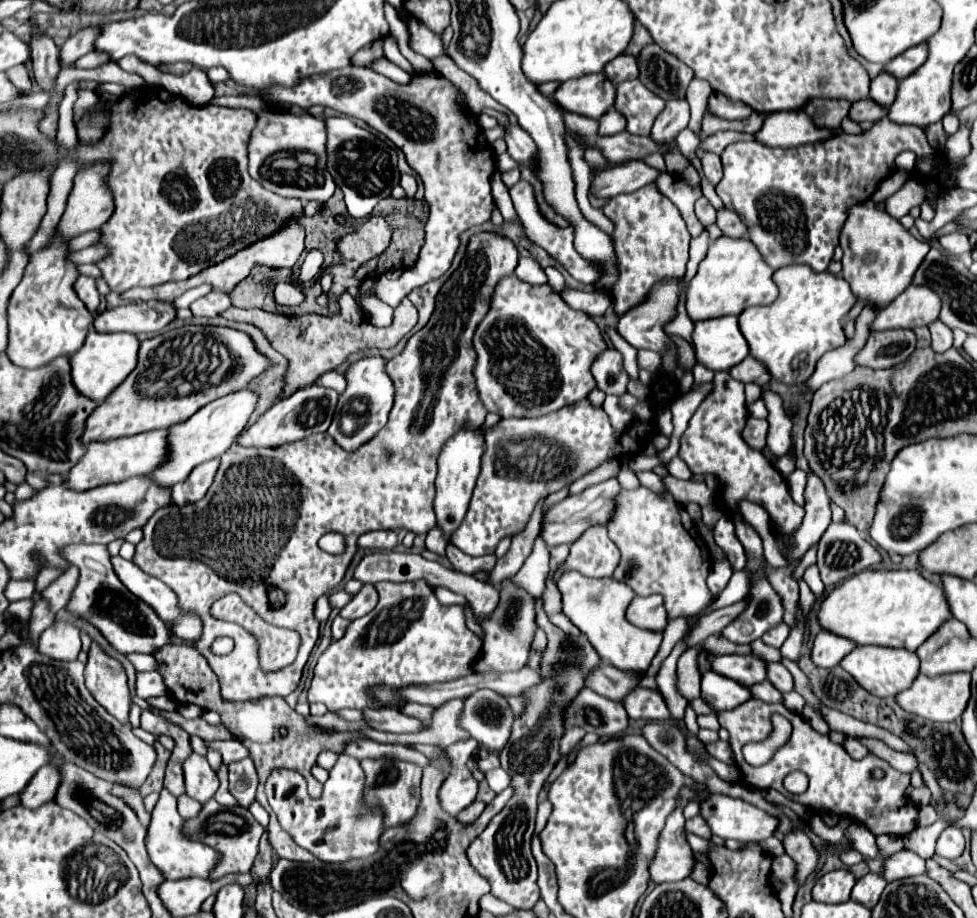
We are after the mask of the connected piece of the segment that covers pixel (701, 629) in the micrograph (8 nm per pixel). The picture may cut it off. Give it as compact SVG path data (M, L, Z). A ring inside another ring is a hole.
M748 598L732 604L732 606L726 606L726 608L720 608L708 616L704 616L700 620L700 624L692 630L692 634L688 636L688 646L700 646L700 642L710 636L710 634L720 634L722 628L726 624L730 624L738 614L742 614L746 610L746 604L748 604Z

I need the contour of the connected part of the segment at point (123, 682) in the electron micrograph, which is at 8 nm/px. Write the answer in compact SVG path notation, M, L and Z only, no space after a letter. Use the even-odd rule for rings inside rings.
M98 642L90 644L84 678L86 688L98 700L98 704L102 704L114 718L128 722L132 696L124 666L116 658L108 656Z

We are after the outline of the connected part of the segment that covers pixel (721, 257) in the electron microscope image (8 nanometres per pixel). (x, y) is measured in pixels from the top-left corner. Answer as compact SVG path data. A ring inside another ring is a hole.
M720 236L710 244L706 258L700 262L696 276L690 282L686 310L692 322L720 318L728 314L742 314L748 306L768 306L776 300L778 288L772 280L774 270L764 262L758 248L748 240L734 240L730 236Z

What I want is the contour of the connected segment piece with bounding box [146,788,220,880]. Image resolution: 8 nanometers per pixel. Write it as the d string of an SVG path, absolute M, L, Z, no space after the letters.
M166 788L160 792L160 800L152 810L152 822L148 826L148 838L146 838L146 848L152 858L152 862L162 870L162 874L168 880L178 880L178 878L208 878L212 868L218 862L218 852L214 848L208 848L202 842L192 842L182 834L182 816L176 810L176 796L170 794Z

